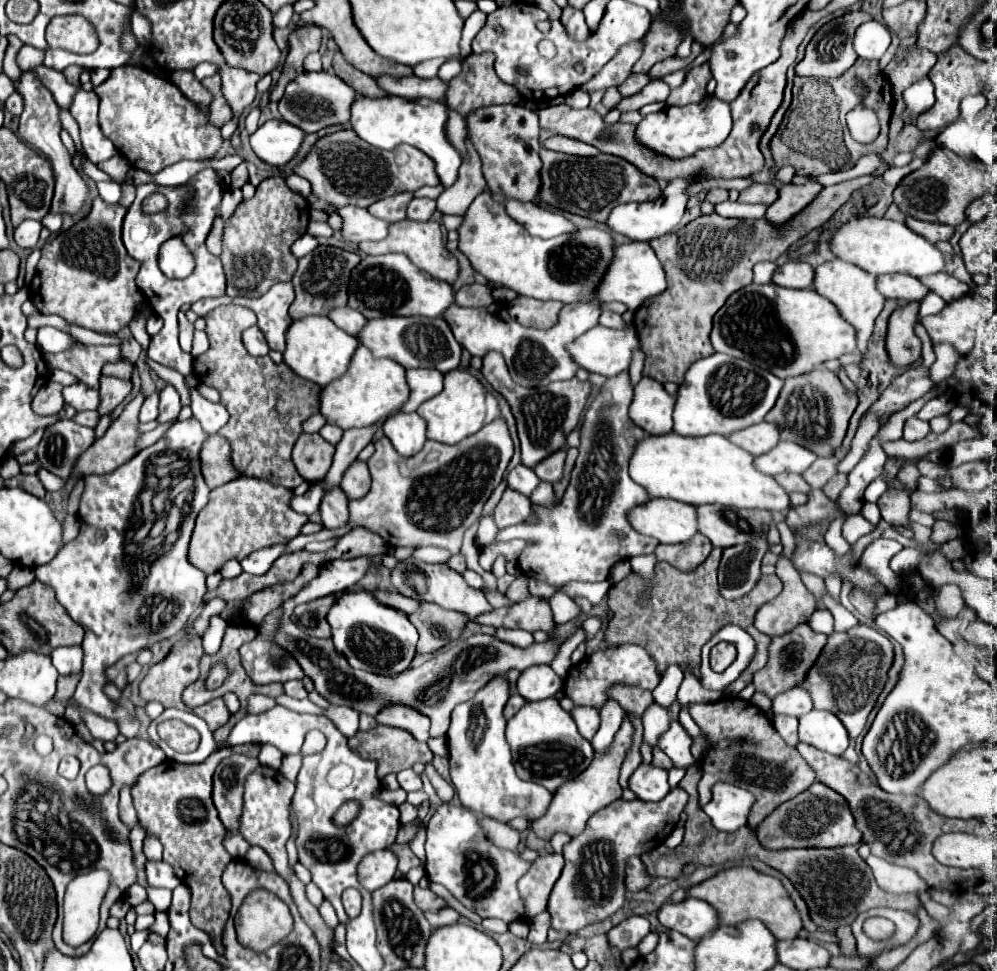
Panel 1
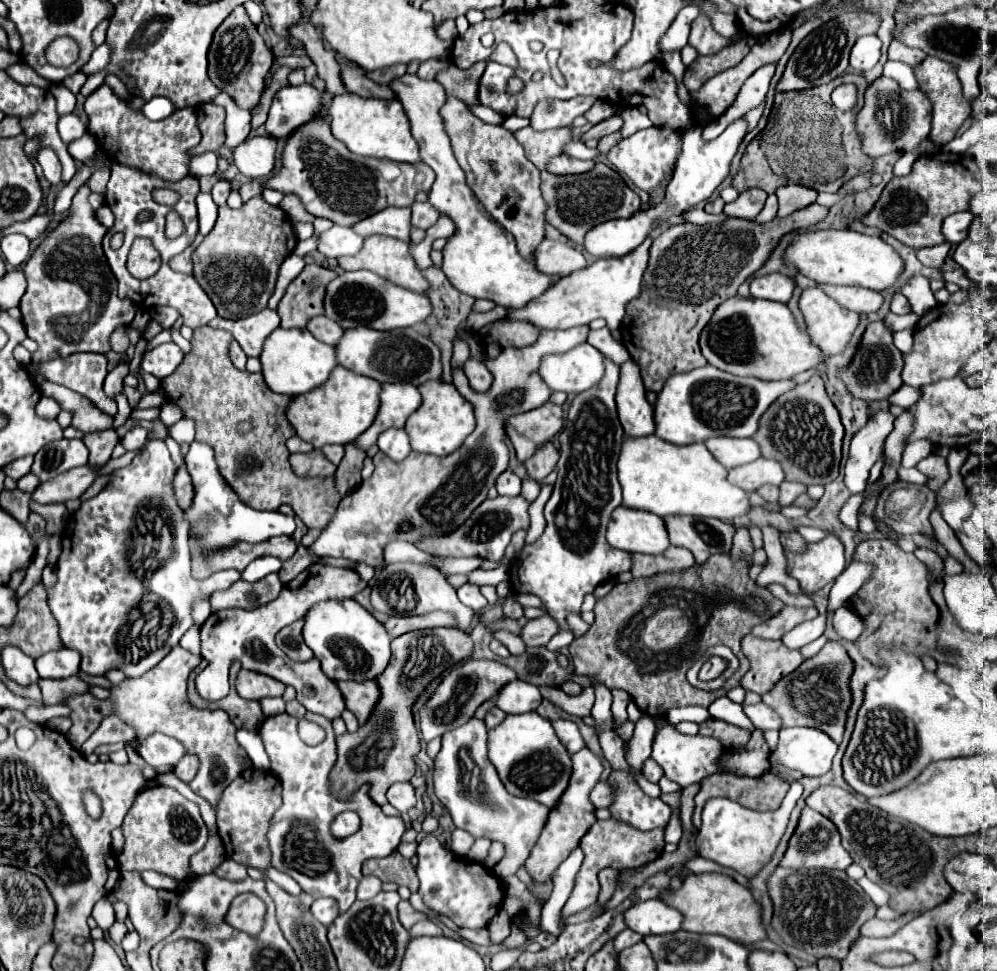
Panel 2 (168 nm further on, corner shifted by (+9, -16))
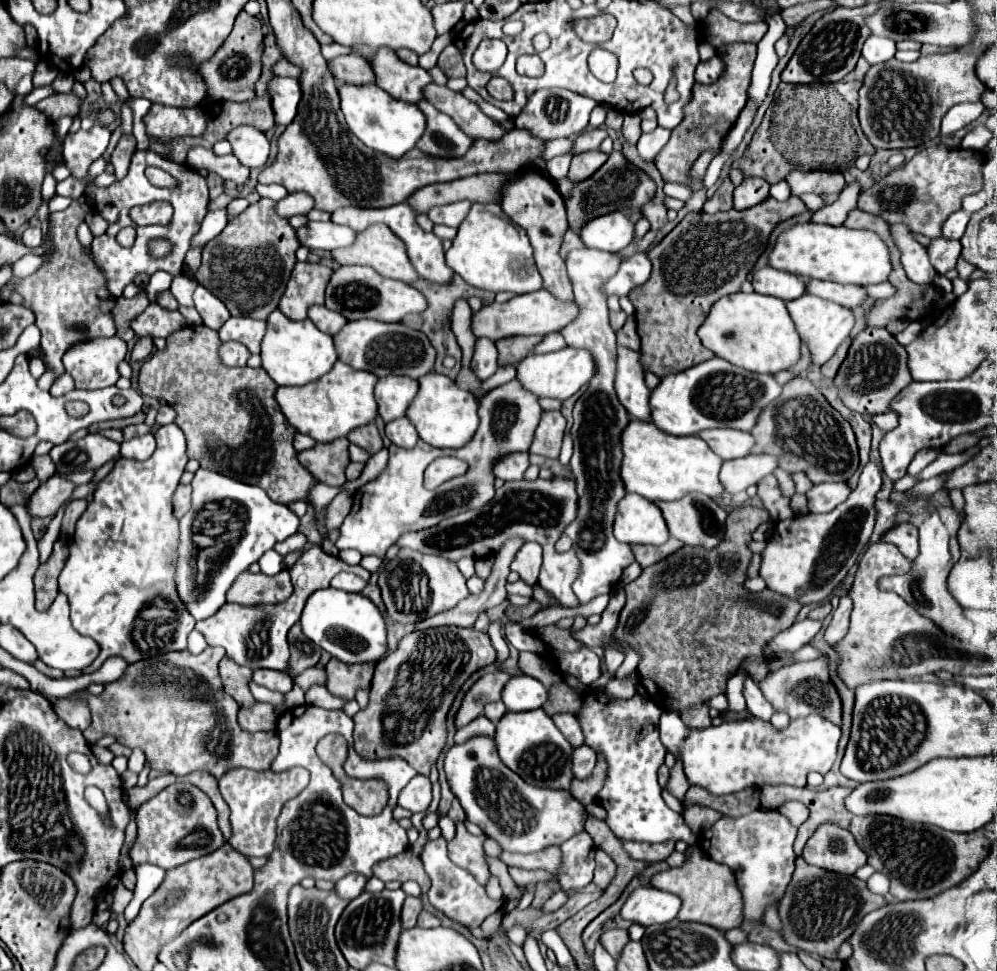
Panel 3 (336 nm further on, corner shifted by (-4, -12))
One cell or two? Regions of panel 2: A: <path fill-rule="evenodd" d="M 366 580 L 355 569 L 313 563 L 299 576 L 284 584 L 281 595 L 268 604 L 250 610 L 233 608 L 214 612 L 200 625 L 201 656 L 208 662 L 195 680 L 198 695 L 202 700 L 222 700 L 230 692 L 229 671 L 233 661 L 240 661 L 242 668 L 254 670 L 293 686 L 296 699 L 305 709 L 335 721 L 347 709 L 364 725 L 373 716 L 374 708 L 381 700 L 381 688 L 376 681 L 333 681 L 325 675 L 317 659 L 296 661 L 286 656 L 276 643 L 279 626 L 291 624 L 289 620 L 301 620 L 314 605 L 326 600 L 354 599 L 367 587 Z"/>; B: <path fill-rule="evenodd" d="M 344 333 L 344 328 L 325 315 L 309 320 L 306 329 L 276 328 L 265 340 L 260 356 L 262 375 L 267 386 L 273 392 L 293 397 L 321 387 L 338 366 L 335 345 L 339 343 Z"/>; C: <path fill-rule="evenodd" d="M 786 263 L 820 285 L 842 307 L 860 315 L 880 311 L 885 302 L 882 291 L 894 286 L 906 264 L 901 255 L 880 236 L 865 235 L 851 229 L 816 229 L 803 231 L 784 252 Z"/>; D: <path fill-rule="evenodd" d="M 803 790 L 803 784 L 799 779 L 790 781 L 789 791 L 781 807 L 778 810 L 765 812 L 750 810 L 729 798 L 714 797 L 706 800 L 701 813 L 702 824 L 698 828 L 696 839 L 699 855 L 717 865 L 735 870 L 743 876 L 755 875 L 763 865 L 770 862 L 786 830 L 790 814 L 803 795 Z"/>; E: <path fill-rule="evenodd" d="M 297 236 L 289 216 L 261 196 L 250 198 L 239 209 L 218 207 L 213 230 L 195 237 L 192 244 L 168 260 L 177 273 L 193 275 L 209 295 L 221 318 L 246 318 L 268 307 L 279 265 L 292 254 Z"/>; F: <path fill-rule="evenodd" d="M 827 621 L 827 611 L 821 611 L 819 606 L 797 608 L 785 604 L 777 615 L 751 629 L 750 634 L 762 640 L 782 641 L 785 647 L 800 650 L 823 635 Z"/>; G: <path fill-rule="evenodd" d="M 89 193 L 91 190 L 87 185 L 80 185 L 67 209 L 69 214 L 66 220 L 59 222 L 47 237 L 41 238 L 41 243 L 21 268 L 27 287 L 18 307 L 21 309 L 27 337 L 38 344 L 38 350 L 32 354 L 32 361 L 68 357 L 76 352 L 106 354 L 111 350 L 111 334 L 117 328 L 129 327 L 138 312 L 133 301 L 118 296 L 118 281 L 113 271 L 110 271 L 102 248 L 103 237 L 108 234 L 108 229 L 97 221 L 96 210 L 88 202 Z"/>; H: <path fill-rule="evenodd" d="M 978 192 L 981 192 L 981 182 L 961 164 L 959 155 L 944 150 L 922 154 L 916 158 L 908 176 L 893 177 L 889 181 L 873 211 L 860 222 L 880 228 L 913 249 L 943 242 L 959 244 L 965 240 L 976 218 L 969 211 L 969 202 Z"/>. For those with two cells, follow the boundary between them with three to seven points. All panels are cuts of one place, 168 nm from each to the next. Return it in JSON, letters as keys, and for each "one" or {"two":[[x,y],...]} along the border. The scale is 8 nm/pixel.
{"A":{"two":[[336,681],[335,683],[344,698],[346,708]]},"B":{"two":[[306,328],[317,340],[334,346]]},"C":{"two":[[820,285],[822,283],[855,285],[881,291]]},"D":"one","E":{"two":[[204,235],[200,244],[191,254],[192,274]]},"F":{"two":[[821,611],[811,619],[802,621],[787,631],[781,637],[782,640]]},"G":"one","H":{"two":[[968,210],[955,211],[942,222],[941,231],[946,241]]}}

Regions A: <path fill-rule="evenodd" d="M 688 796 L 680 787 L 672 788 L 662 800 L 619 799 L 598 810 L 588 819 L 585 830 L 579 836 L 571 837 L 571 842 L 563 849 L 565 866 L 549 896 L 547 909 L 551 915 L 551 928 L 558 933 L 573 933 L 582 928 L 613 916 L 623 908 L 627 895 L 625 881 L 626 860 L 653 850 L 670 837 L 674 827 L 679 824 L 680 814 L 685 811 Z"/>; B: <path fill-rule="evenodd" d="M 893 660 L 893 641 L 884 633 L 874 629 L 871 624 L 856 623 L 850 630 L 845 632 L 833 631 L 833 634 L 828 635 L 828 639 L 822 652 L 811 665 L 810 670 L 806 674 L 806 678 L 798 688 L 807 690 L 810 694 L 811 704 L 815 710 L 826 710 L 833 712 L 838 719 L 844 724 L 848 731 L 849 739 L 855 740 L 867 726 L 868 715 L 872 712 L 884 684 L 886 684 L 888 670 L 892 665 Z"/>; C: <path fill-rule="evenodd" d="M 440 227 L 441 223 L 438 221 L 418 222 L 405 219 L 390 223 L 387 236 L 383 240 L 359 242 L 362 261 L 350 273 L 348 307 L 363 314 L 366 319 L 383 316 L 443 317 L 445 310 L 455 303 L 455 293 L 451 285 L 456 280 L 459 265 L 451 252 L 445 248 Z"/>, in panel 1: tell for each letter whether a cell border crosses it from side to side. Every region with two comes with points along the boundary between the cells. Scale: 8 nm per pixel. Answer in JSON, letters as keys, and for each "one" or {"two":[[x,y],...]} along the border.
{"A":"one","B":"one","C":{"two":[[362,255],[399,252],[404,254],[423,271],[451,284]]}}

